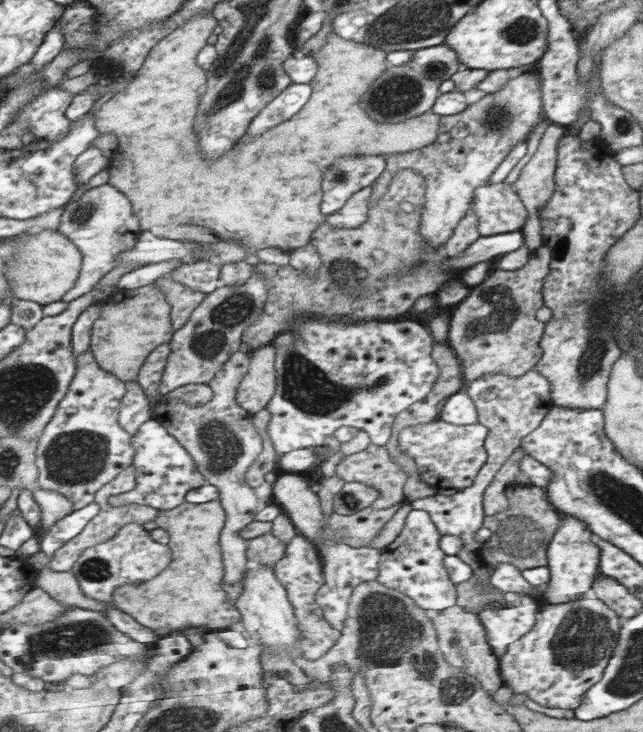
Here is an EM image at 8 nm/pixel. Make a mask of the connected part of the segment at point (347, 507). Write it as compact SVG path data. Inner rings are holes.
M347 482L341 492L333 498L335 514L355 514L369 508L379 498L379 490L361 482Z

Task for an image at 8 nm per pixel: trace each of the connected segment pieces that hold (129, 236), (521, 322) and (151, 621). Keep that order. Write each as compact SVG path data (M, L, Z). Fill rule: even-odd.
M109 182L85 192L79 200L69 202L65 206L59 232L69 236L79 246L85 258L83 272L81 278L77 280L77 286L65 296L65 302L75 302L81 296L91 294L95 290L99 280L115 268L117 256L137 246L141 234L141 218L135 214L133 200L127 194L123 194L123 190L119 190Z
M539 246L531 252L527 264L515 272L495 270L481 284L471 288L467 298L451 312L447 346L463 364L463 380L477 380L487 372L503 372L523 376L537 364L541 350L539 338L543 324L535 320L535 312L543 304L543 282L549 274L553 254L549 246ZM521 330L521 332L505 332Z
M187 500L175 508L165 510L155 520L159 528L169 530L171 534L171 550L175 552L173 564L141 586L123 586L115 592L115 606L131 614L143 626L155 630L159 638L169 636L171 632L183 632L191 626L207 626L209 630L225 630L241 620L241 614L223 590L223 554L219 536L225 526L225 512L219 500L189 504Z

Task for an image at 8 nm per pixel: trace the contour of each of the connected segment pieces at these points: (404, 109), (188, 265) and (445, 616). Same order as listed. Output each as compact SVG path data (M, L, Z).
M441 44L433 48L421 48L415 52L415 58L401 68L387 68L383 76L379 76L363 94L363 110L371 114L371 118L387 124L399 124L415 116L423 116L431 110L435 98L439 96L437 86L451 78L455 72L463 72L465 66L457 60L457 54L453 48Z
M199 258L199 260L179 262L179 268L175 268L171 272L171 278L173 278L173 282L183 284L189 290L203 292L207 296L213 290L217 290L219 272L221 272L221 266L219 264Z
M451 606L447 610L439 610L431 618L431 622L437 630L437 642L439 642L439 650L443 652L445 662L451 668L463 670L467 676L473 676L479 682L479 686L493 698L493 694L503 686L503 680L499 676L499 658L493 654L493 650L487 644L485 628L479 616L465 612L461 606Z

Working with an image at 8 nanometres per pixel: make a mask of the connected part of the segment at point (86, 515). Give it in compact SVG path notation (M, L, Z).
M93 502L87 508L77 510L77 512L69 514L67 518L59 520L55 526L51 526L47 532L43 532L41 552L45 552L47 556L53 558L59 548L63 548L73 538L81 536L81 532L99 516L99 512L101 512L101 506L97 502Z

